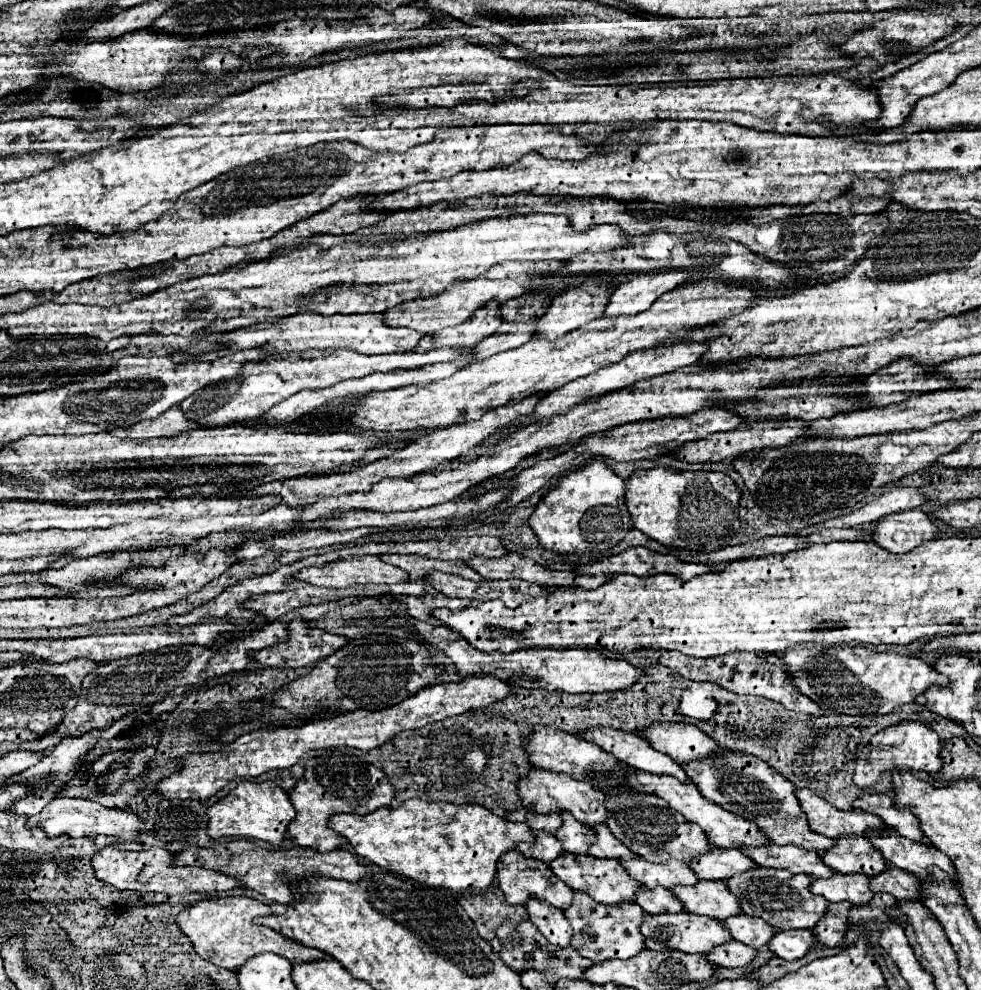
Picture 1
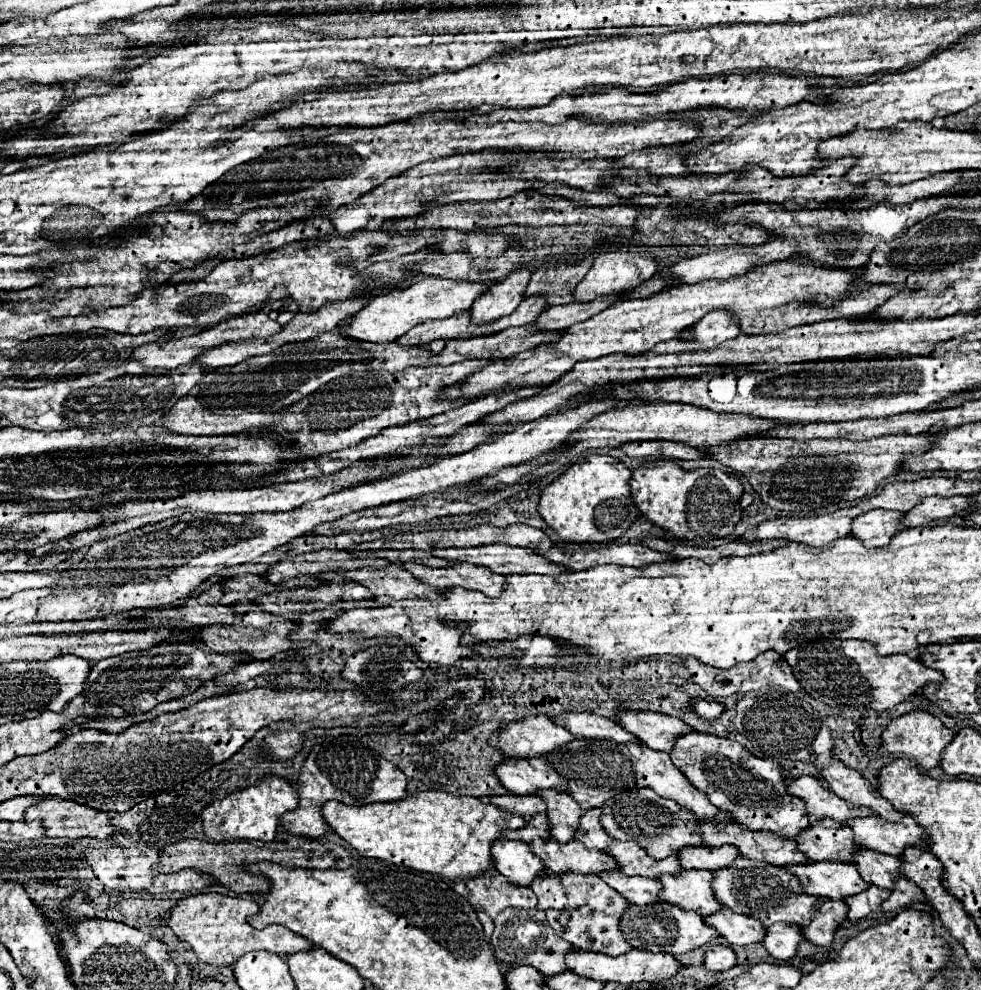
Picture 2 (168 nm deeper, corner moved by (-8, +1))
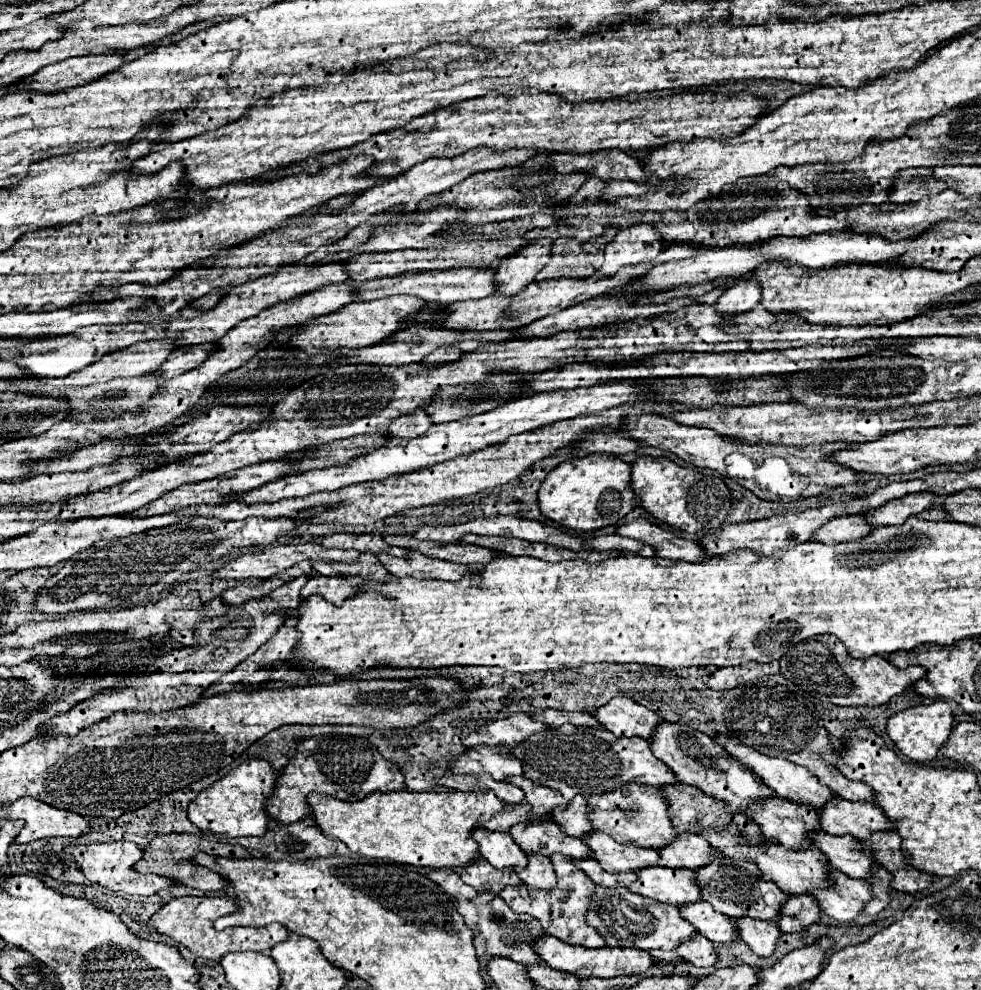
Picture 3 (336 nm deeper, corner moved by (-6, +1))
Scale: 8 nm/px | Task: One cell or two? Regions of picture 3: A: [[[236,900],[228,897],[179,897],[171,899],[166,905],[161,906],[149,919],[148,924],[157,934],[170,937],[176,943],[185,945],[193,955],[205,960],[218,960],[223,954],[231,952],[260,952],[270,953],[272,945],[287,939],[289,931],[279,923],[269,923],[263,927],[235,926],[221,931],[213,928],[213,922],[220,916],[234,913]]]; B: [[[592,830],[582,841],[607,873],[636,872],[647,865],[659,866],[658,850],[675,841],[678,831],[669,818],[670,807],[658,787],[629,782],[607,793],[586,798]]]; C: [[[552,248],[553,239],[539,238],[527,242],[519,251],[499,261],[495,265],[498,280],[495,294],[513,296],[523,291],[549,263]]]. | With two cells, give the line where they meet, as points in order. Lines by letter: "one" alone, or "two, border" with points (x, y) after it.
A: one
B: two, border (592, 830), (597, 829), (604, 832), (619, 842), (626, 844), (634, 843), (657, 850)
C: one

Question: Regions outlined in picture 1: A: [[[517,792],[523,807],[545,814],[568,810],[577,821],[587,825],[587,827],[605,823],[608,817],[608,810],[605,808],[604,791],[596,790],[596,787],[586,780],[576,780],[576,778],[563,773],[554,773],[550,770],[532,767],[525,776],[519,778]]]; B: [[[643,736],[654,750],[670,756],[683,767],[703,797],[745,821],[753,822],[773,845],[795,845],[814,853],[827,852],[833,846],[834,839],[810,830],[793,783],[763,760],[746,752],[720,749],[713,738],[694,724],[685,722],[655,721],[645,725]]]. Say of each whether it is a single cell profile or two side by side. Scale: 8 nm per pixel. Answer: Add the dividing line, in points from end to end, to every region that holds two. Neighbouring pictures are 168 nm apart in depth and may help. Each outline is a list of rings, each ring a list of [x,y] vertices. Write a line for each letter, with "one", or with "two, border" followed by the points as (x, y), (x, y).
A: one
B: two, border (720, 750), (706, 759), (692, 760), (680, 764)

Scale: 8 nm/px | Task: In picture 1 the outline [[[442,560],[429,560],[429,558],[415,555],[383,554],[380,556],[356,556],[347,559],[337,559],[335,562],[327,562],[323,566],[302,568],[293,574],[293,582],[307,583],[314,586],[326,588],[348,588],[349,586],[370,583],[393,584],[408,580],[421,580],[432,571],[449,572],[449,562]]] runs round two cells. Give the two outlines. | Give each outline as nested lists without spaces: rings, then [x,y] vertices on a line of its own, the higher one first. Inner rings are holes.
[[[383,554],[378,556],[382,562],[401,568],[408,575],[409,580],[421,580],[432,571],[449,572],[449,562],[429,560],[429,558],[415,555]]]
[[[367,555],[337,559],[323,566],[302,568],[293,574],[295,583],[307,583],[334,589],[348,588],[352,584],[393,584],[408,580],[408,575],[401,568],[382,562],[378,556]]]

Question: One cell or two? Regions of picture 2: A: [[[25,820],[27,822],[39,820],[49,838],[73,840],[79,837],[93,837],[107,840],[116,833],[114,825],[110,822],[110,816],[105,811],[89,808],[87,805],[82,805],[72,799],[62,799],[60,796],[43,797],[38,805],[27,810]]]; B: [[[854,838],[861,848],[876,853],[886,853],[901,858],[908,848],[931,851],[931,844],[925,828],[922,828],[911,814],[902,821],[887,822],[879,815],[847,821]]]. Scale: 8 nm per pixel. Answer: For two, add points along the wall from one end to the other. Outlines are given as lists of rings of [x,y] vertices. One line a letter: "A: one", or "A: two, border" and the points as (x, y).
A: one
B: one

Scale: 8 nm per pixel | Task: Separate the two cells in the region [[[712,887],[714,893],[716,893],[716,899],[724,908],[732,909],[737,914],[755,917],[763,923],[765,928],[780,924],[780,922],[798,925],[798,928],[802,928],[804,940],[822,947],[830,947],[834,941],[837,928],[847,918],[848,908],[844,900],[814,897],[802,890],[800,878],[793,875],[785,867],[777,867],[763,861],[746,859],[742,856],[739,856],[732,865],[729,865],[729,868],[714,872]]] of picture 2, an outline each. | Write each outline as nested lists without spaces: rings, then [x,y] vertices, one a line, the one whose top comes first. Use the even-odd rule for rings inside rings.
[[[739,856],[729,868],[714,872],[713,891],[716,899],[724,908],[729,908],[734,913],[755,917],[765,928],[780,922],[798,925],[804,928],[816,916],[820,908],[820,898],[802,890],[800,878],[793,875],[785,867],[777,867]]]
[[[820,898],[820,908],[809,925],[802,928],[804,940],[822,947],[830,947],[837,928],[847,918],[847,905],[844,900]]]

